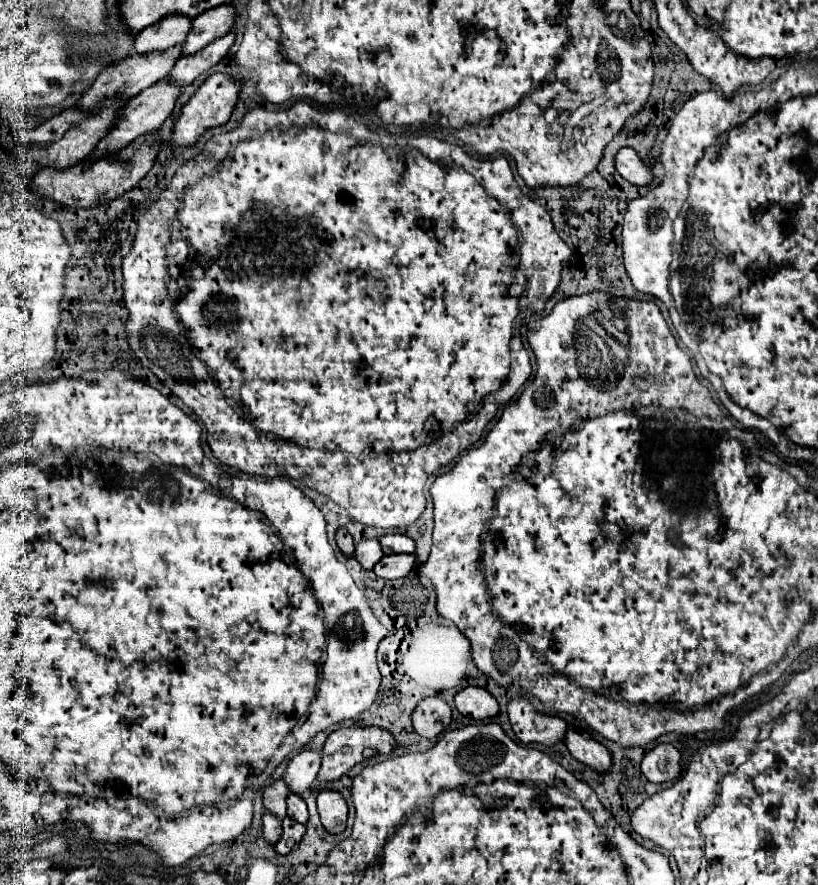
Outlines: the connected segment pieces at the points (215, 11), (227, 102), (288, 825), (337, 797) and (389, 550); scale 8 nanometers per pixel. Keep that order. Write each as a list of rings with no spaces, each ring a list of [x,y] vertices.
[[[223,4],[199,14],[195,20],[191,20],[191,32],[183,42],[181,56],[191,56],[193,52],[203,50],[207,44],[211,44],[219,36],[225,36],[231,30],[231,26],[233,26],[231,4]]]
[[[211,74],[199,86],[199,90],[191,96],[191,100],[181,108],[181,114],[179,114],[179,118],[175,120],[175,126],[173,126],[171,146],[193,146],[199,140],[199,136],[203,136],[209,128],[227,124],[229,118],[231,118],[231,112],[237,104],[239,86],[241,84],[227,74]]]
[[[283,818],[283,836],[279,838],[279,842],[273,846],[275,852],[279,854],[289,854],[303,838],[305,834],[305,826],[291,820],[291,818]]]
[[[323,790],[317,796],[317,810],[321,816],[321,824],[327,832],[339,834],[345,830],[347,822],[347,804],[339,792]]]
[[[385,534],[383,538],[379,538],[381,546],[383,546],[383,552],[385,554],[411,554],[415,552],[415,542],[405,536],[405,534]]]

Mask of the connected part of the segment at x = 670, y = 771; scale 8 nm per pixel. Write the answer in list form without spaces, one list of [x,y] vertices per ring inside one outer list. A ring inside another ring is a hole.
[[[657,744],[645,754],[641,772],[653,784],[669,784],[681,776],[681,754],[671,744]]]

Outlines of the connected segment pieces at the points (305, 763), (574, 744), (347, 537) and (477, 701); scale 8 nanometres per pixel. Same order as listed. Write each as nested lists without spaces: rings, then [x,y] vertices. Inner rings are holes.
[[[303,750],[303,752],[295,754],[283,776],[285,782],[289,784],[291,792],[295,792],[295,794],[305,792],[311,786],[311,782],[315,780],[319,766],[321,766],[319,750]]]
[[[569,726],[569,730],[567,730],[565,744],[573,758],[577,758],[581,764],[593,768],[595,772],[607,772],[613,764],[611,752],[601,742],[591,738],[587,732],[575,730],[573,726]]]
[[[339,528],[339,530],[337,530],[337,546],[339,546],[339,550],[341,550],[347,558],[351,558],[353,552],[355,552],[353,536],[351,536],[345,528]]]
[[[467,686],[461,692],[457,692],[455,706],[463,716],[469,716],[473,720],[495,718],[499,714],[497,700],[485,688],[477,686]]]

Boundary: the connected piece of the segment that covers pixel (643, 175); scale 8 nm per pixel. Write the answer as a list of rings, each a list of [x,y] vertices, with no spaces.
[[[621,148],[615,156],[617,172],[635,186],[645,186],[653,182],[653,170],[641,160],[633,148]]]

